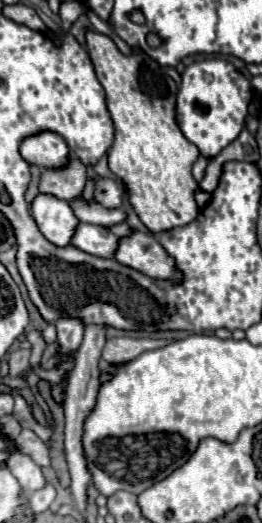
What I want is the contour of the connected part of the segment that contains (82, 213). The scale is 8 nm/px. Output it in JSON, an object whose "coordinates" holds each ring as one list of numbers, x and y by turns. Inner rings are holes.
{"coordinates":[[83,196,71,200,69,206,73,208,73,214,77,216,79,222,89,222,89,224,99,224,99,226,113,226,113,224,125,220,123,208,107,210,105,206,99,206,99,202,85,200]]}

